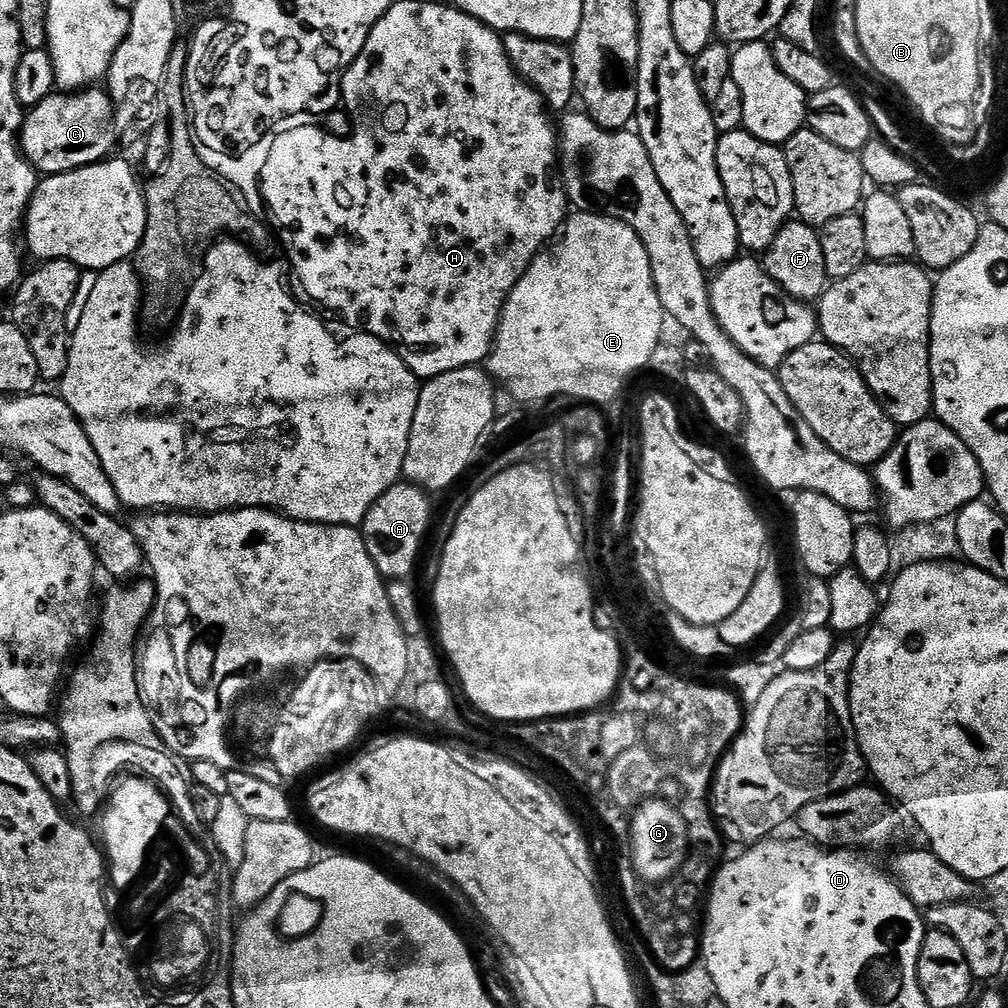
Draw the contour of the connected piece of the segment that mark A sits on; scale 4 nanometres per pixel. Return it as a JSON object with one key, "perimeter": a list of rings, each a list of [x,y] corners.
{"perimeter":[[[398,482],[370,506],[362,525],[362,535],[366,550],[385,581],[408,580],[415,573],[430,532],[428,523],[432,520],[432,504],[428,500],[431,500],[429,493],[423,488]]]}

